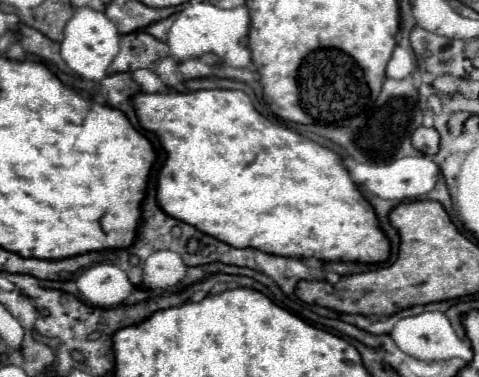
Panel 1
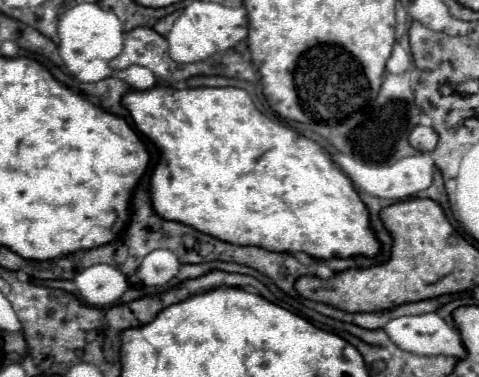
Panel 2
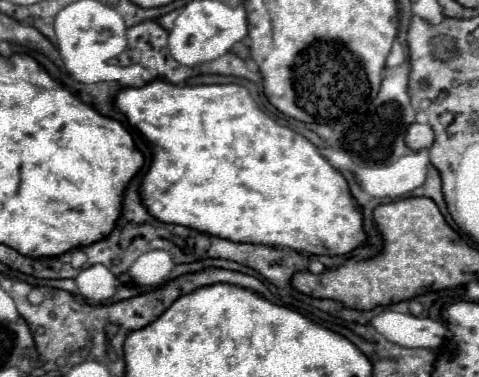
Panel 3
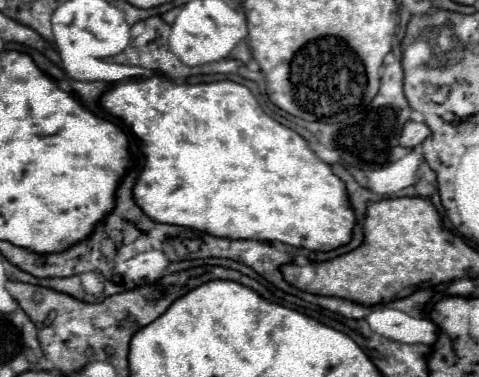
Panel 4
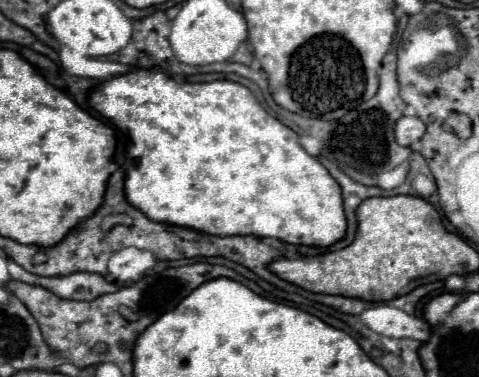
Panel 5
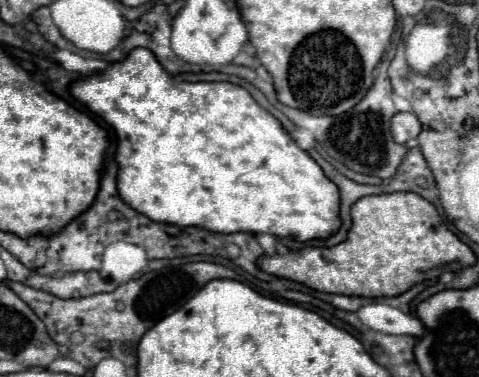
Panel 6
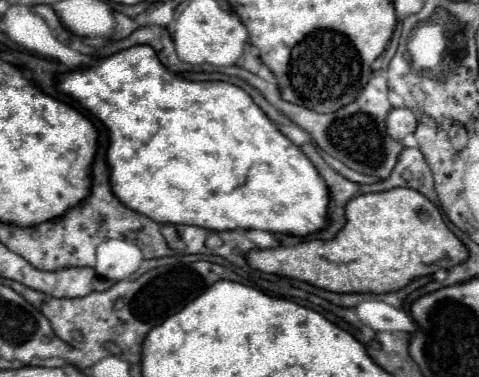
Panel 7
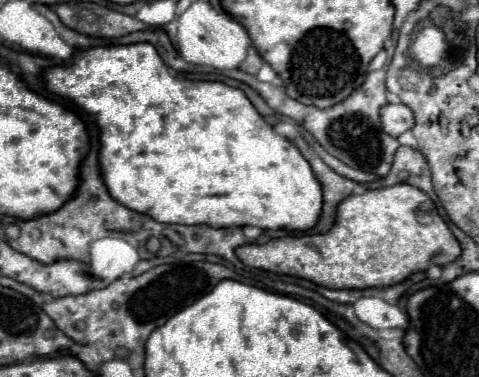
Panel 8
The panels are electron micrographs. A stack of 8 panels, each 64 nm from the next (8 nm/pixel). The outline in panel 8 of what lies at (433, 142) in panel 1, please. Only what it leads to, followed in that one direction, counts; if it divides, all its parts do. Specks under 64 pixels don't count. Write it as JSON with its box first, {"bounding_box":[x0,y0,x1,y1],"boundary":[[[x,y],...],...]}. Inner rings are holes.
{"bounding_box":[380,104,414,138],"boundary":[[[386,104],[380,110],[380,120],[382,120],[384,132],[394,138],[414,126],[414,114],[404,104]]]}

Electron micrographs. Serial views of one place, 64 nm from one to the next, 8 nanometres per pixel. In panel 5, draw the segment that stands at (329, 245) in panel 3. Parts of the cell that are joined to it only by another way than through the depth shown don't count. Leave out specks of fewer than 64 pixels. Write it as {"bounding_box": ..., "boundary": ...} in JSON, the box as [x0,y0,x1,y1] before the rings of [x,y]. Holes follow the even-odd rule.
{"bounding_box":[88,68,346,248],"boundary":[[[138,68],[100,82],[88,92],[88,102],[124,132],[126,158],[130,160],[124,194],[150,220],[216,236],[272,236],[290,244],[322,248],[344,238],[346,216],[340,186],[300,146],[296,132],[270,116],[246,86],[228,80],[180,84],[160,72],[160,68]]]}

